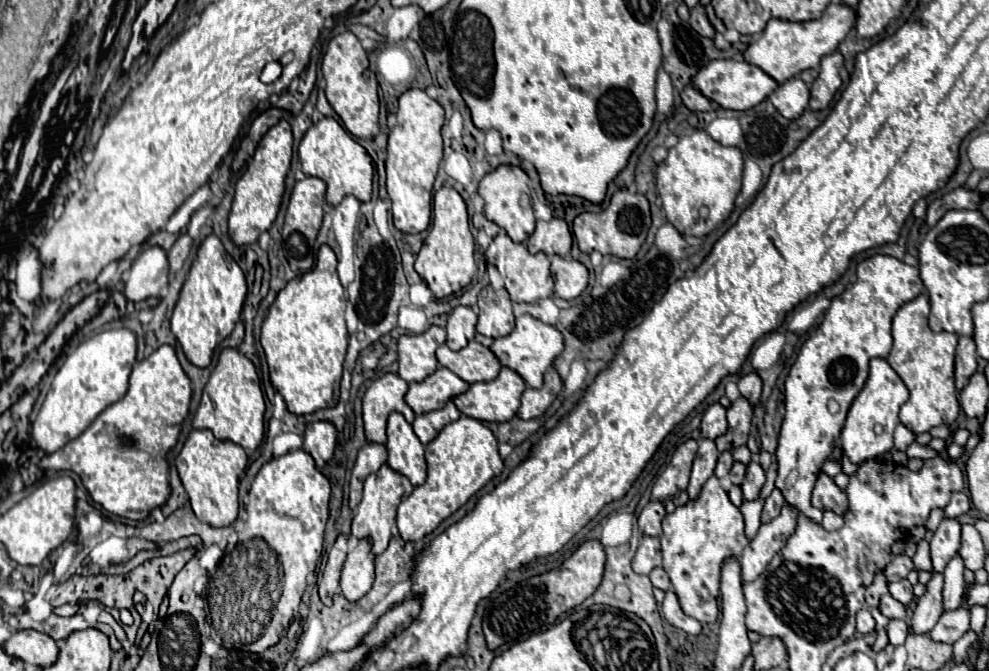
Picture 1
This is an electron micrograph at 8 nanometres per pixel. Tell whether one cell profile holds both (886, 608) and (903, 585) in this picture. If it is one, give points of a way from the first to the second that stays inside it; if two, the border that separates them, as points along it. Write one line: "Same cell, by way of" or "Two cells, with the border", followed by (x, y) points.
Two cells, with the border (889, 593), (891, 594), (891, 596), (893, 596), (893, 598), (895, 598), (895, 600), (899, 600), (899, 602), (906, 604), (910, 608)

